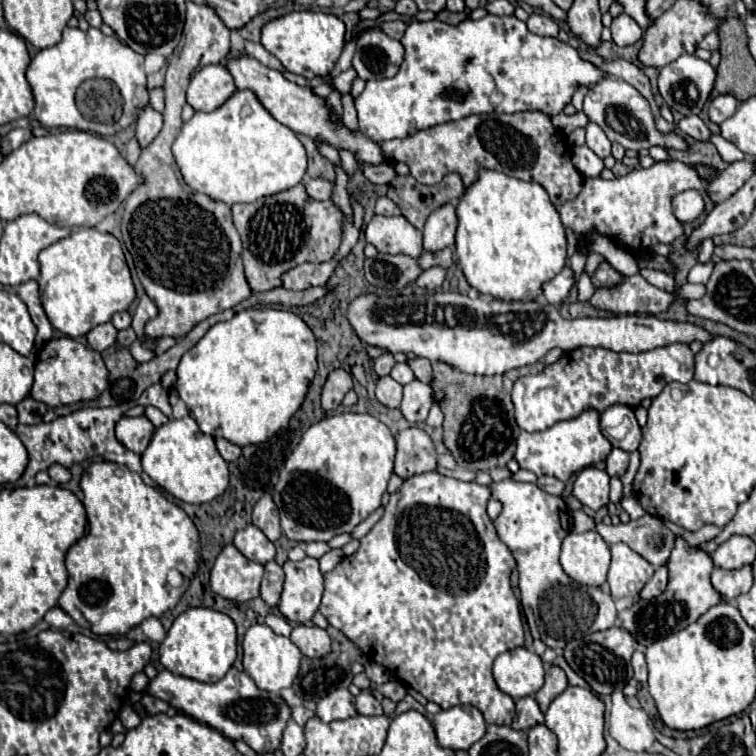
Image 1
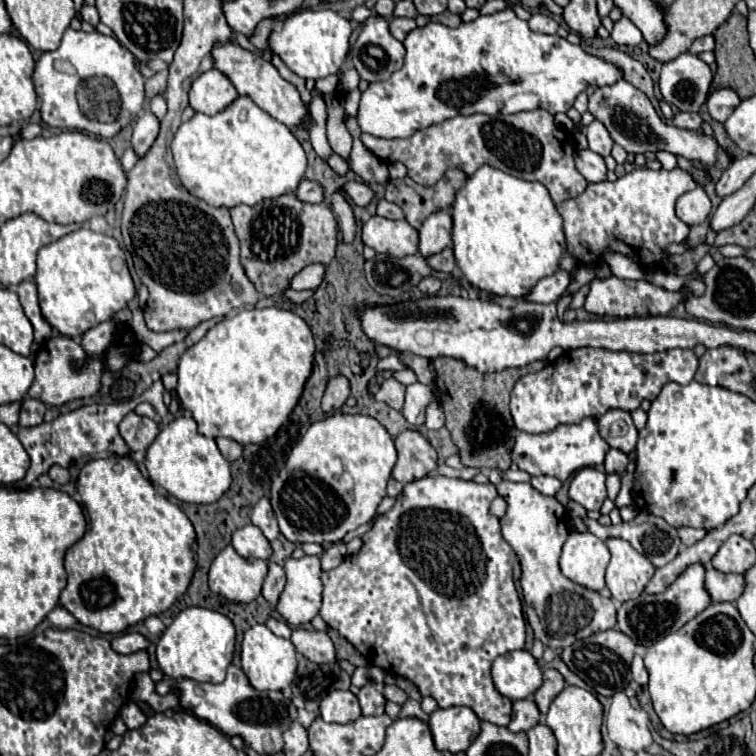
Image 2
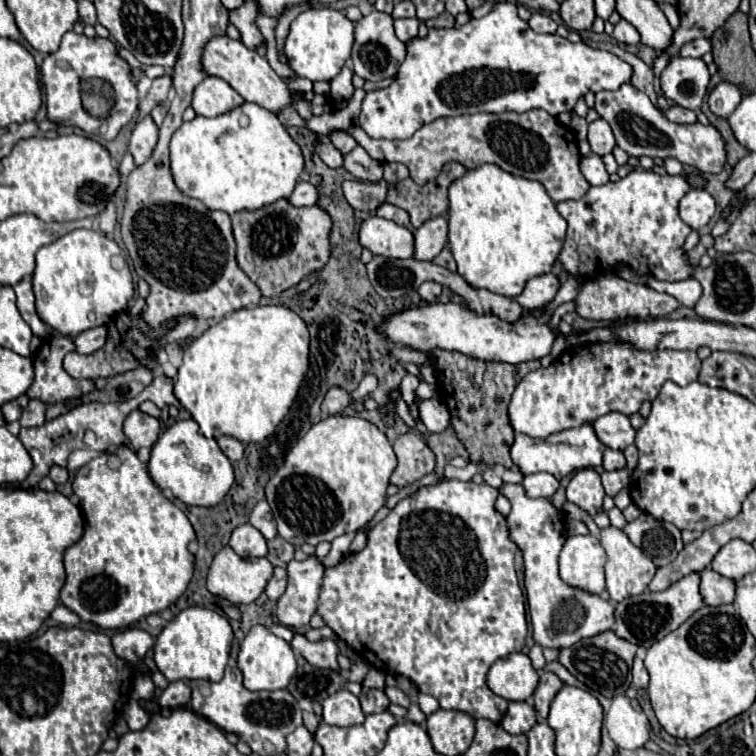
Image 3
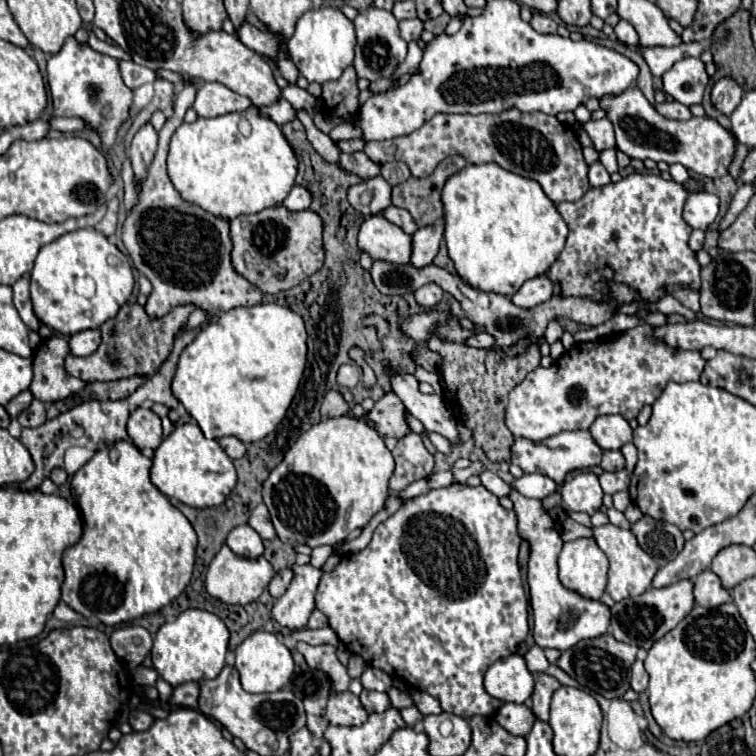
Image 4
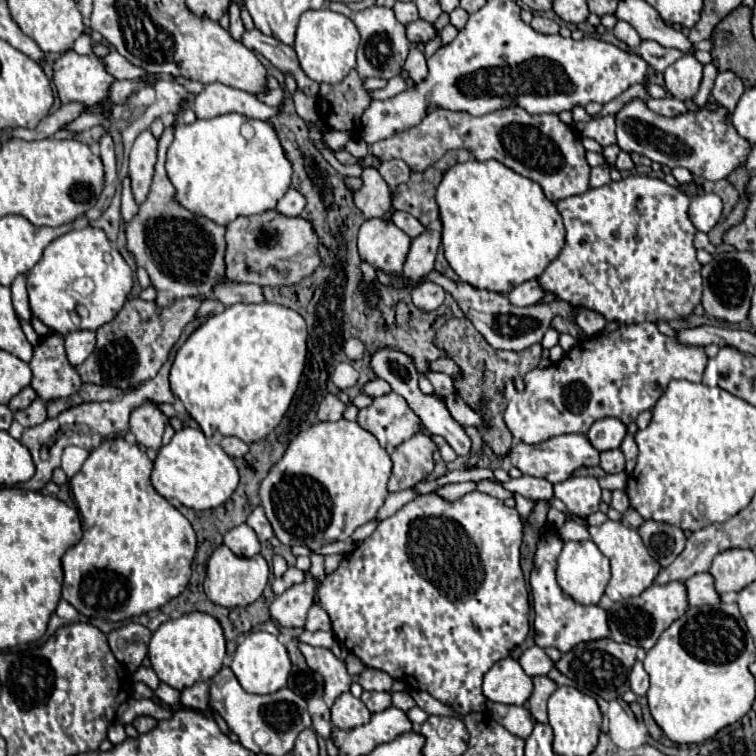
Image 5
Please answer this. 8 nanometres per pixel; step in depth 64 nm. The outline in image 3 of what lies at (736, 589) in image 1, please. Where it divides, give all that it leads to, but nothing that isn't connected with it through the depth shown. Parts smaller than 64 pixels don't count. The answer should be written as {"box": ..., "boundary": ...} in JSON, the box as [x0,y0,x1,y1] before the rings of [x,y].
{"box":[700,566,734,606],"boundary":[[[710,566],[700,572],[700,596],[706,606],[722,606],[734,600],[734,580],[716,574]]]}

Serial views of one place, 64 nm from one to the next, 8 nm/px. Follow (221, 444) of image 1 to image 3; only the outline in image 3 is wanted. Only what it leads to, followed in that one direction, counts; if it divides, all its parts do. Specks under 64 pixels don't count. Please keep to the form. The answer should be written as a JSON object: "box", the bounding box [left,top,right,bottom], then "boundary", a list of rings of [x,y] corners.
{"box":[218,436,244,462],"boundary":[[[222,436],[222,438],[218,438],[218,446],[222,448],[222,452],[224,452],[232,462],[240,460],[242,454],[244,454],[244,444],[238,442],[236,438],[230,438],[230,436]]]}

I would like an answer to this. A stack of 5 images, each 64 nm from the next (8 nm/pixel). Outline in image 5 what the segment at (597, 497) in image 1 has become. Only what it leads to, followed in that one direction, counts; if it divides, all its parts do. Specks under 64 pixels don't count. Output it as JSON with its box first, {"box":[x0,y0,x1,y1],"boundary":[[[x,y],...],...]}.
{"box":[554,476,596,518],"boundary":[[[572,476],[554,484],[554,496],[564,502],[568,512],[586,518],[596,512],[596,482],[594,476]]]}

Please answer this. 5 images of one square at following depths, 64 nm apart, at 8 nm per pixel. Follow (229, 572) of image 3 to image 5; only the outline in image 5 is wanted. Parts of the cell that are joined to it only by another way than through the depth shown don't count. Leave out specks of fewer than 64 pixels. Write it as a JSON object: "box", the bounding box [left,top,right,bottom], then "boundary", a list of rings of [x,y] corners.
{"box":[204,544,270,608],"boundary":[[[220,544],[208,560],[204,592],[206,592],[208,600],[218,604],[218,606],[226,606],[226,608],[248,606],[248,604],[256,602],[262,596],[262,592],[268,584],[268,576],[270,576],[268,562],[260,554],[256,554],[254,558],[242,558],[242,556],[236,556],[224,544]]]}

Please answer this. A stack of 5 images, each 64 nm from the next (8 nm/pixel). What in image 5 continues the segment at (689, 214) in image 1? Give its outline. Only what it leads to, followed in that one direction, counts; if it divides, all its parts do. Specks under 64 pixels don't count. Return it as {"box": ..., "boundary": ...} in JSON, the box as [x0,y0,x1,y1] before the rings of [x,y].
{"box":[690,194,722,232],"boundary":[[[702,194],[690,200],[690,220],[700,232],[710,232],[722,214],[722,200],[716,194]]]}

